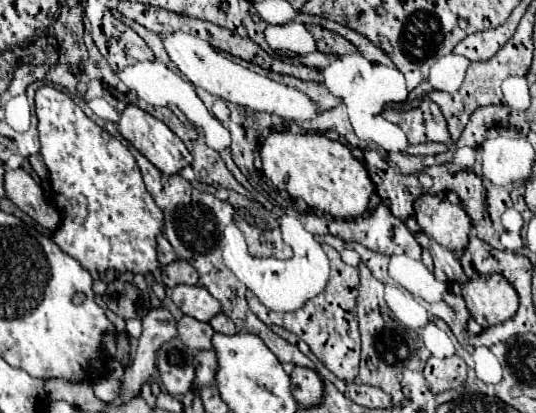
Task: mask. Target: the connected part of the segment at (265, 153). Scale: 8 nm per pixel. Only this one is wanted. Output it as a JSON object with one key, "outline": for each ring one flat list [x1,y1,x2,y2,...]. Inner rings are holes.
{"outline":[[289,131,269,133,259,149,263,175,275,189,287,191,293,199,303,199,309,207,333,217,357,217,369,207,369,197,375,191,365,167,351,155,349,147,331,141,319,133,295,135]]}

